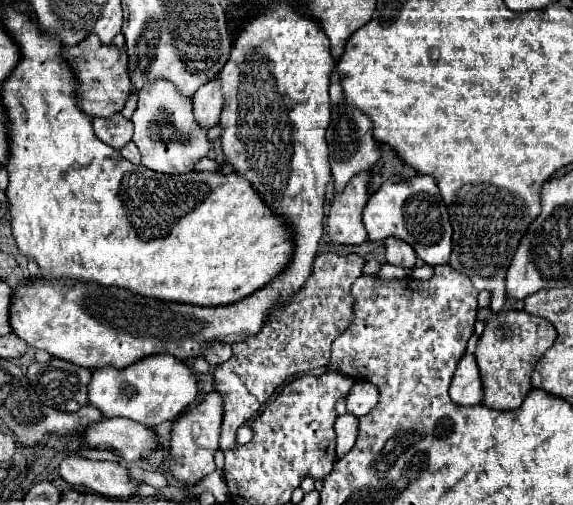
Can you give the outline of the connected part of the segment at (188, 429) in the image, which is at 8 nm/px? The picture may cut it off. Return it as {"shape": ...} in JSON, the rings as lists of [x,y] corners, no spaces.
{"shape":[[[217,391],[207,393],[207,399],[203,399],[195,409],[183,413],[171,429],[171,453],[177,461],[173,469],[165,469],[165,473],[171,473],[179,481],[193,485],[205,475],[215,471],[215,461],[213,455],[219,449],[219,435],[221,435],[221,425],[223,425],[223,395]]]}

